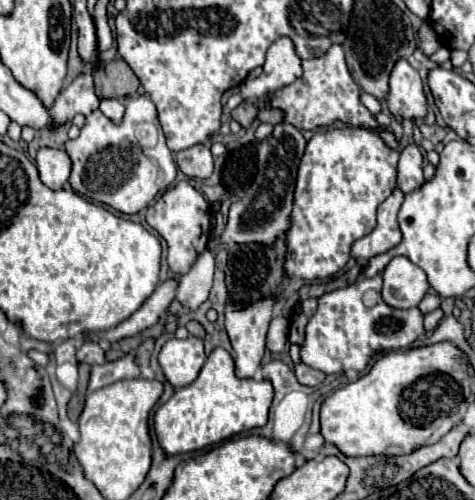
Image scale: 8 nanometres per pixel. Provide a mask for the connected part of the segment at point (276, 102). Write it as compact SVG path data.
M333 45L323 57L317 57L315 61L303 61L303 75L295 83L275 91L271 95L271 107L283 109L285 121L295 125L297 129L315 129L315 127L325 127L335 121L341 121L355 127L379 131L381 139L389 147L393 149L397 147L397 139L391 133L381 131L373 113L369 113L367 107L359 101L359 85L355 85L355 81L347 71L341 45Z

